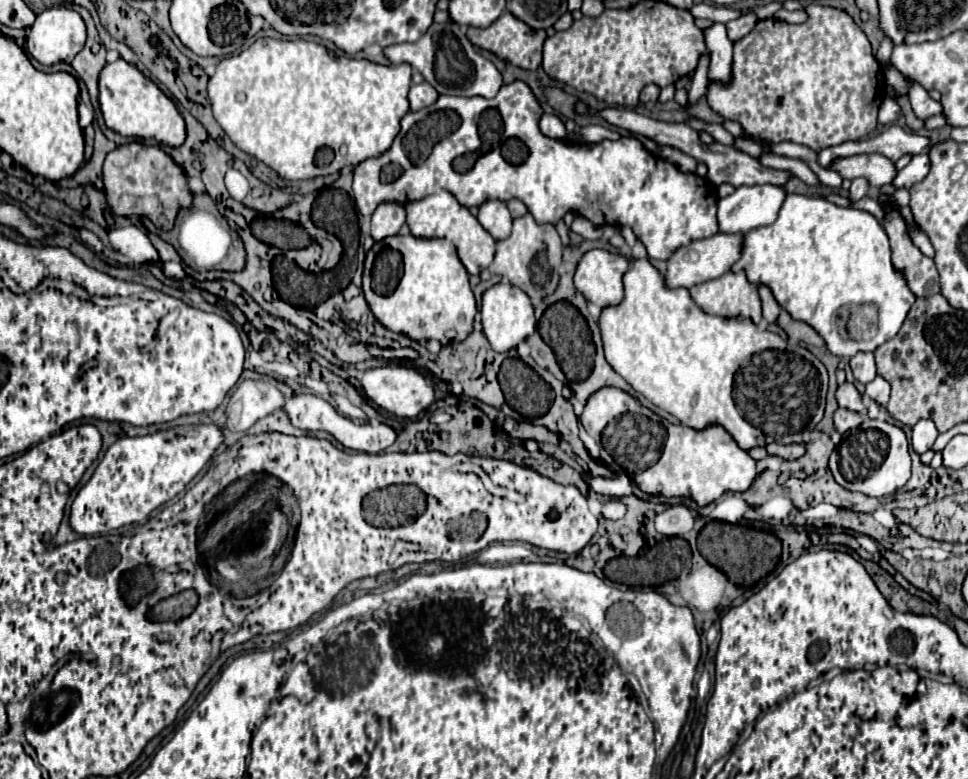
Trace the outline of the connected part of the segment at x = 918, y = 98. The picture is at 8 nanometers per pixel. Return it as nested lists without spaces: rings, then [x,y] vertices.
[[[904,77],[904,81],[906,81],[906,87],[908,87],[908,97],[910,97],[912,109],[920,119],[942,115],[942,111],[944,111],[942,103],[930,99],[928,91],[924,87],[920,87],[920,83],[916,83],[916,81],[908,79],[908,77]]]

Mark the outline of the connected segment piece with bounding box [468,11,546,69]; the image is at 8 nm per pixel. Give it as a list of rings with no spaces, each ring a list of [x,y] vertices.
[[[502,13],[490,27],[486,29],[478,29],[478,27],[468,27],[468,39],[482,47],[488,49],[492,53],[496,53],[498,57],[510,61],[516,67],[522,69],[538,69],[542,65],[542,45],[546,39],[546,31],[532,31],[532,27],[528,27],[526,23],[522,23],[520,19],[516,19],[512,13]]]

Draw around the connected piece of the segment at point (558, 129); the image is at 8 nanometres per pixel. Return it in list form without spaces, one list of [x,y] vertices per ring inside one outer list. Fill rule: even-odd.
[[[548,113],[540,117],[540,131],[552,139],[564,139],[568,135],[564,123],[556,115],[548,115]]]

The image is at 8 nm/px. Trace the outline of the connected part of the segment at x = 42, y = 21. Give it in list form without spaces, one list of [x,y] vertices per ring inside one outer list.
[[[52,7],[42,11],[34,25],[26,29],[26,49],[42,65],[54,65],[60,61],[70,63],[76,53],[84,49],[86,43],[86,25],[78,11],[66,7]]]

